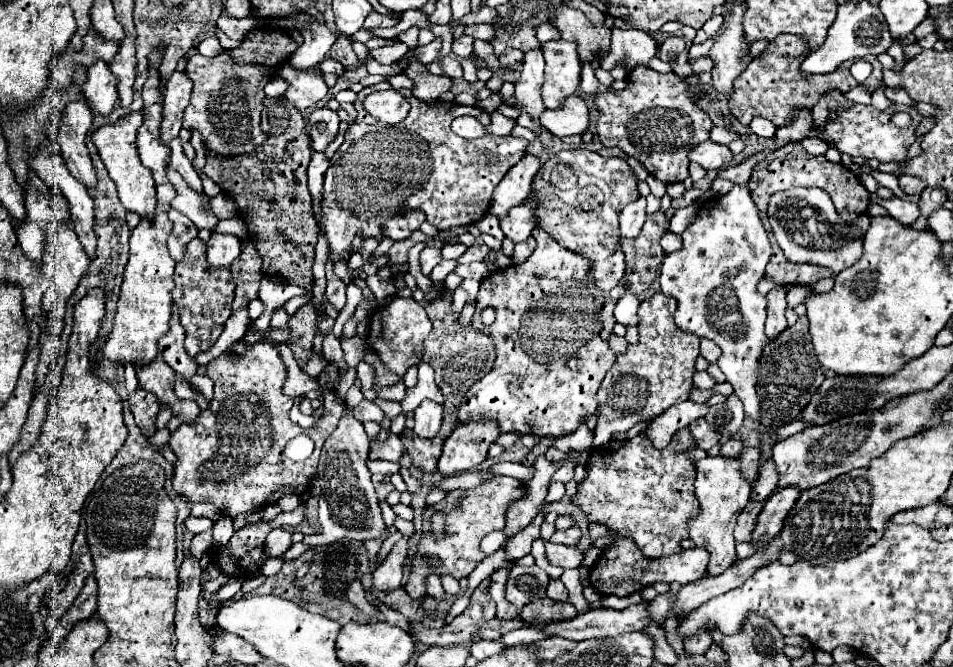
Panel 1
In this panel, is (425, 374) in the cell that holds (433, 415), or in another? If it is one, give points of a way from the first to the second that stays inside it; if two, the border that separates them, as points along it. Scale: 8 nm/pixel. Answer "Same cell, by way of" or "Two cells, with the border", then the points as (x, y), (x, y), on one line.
Two cells, with the border (414, 412), (415, 409), (417, 409), (417, 407), (424, 400), (433, 400), (435, 401), (435, 403), (442, 404)

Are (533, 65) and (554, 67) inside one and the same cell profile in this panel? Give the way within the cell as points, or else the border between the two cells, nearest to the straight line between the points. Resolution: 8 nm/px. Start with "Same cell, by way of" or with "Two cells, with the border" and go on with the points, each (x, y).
Two cells, with the border (542, 48), (542, 52), (544, 55), (544, 83), (541, 89), (541, 95), (546, 109)

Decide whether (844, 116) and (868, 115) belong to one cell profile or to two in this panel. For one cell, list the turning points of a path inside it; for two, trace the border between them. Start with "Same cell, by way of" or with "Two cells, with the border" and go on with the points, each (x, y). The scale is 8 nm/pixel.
Same cell, by way of (853, 116)

